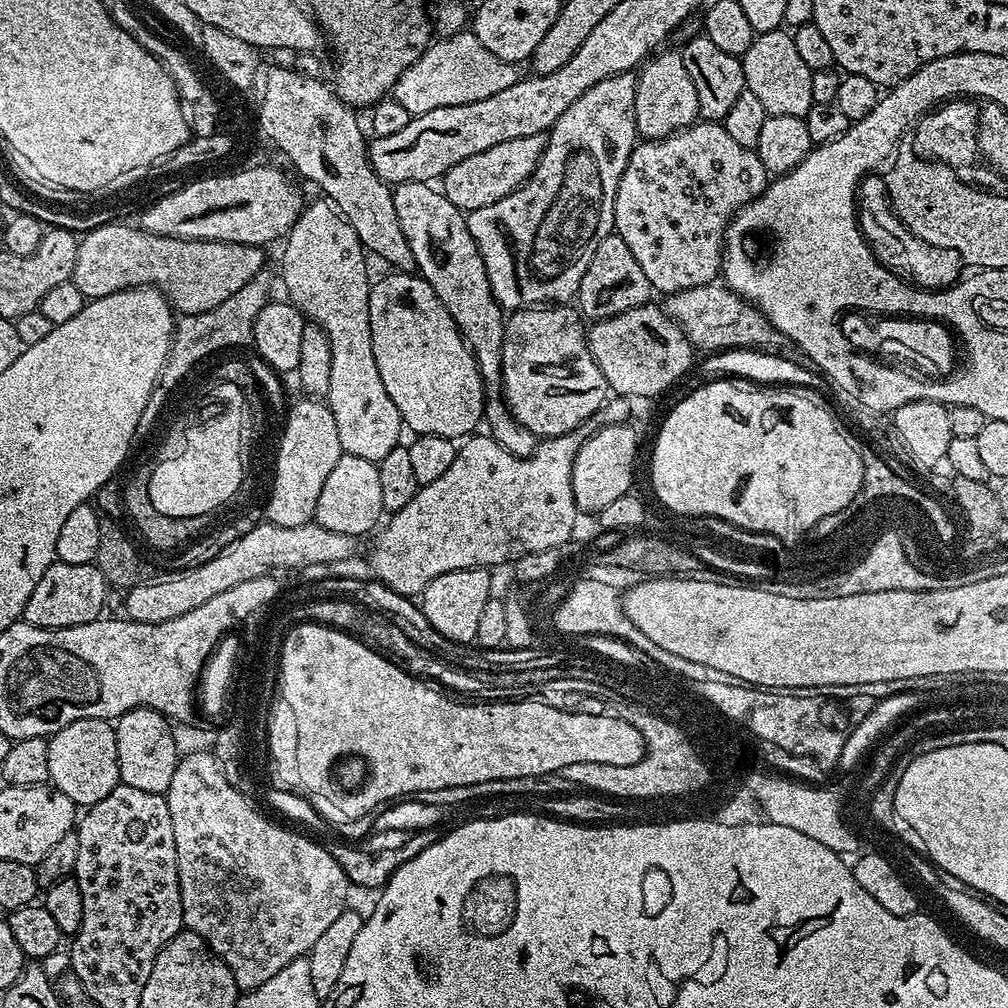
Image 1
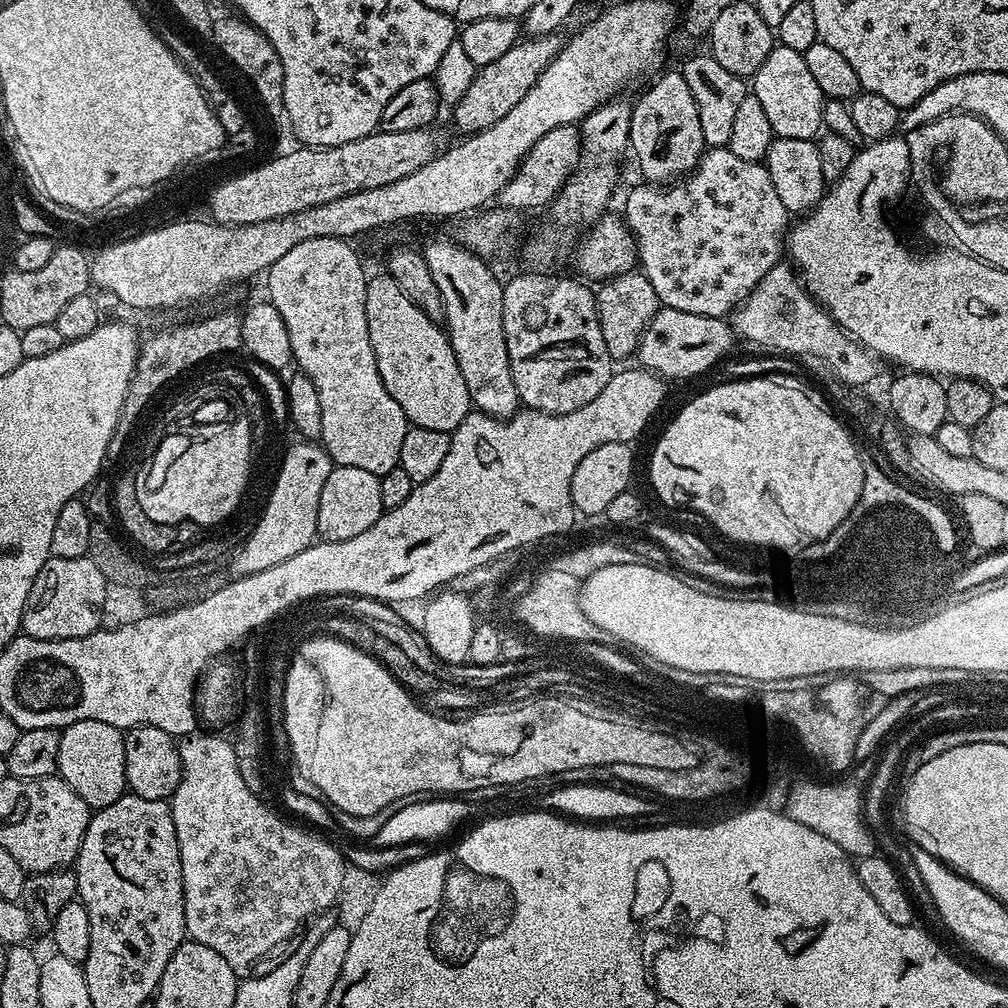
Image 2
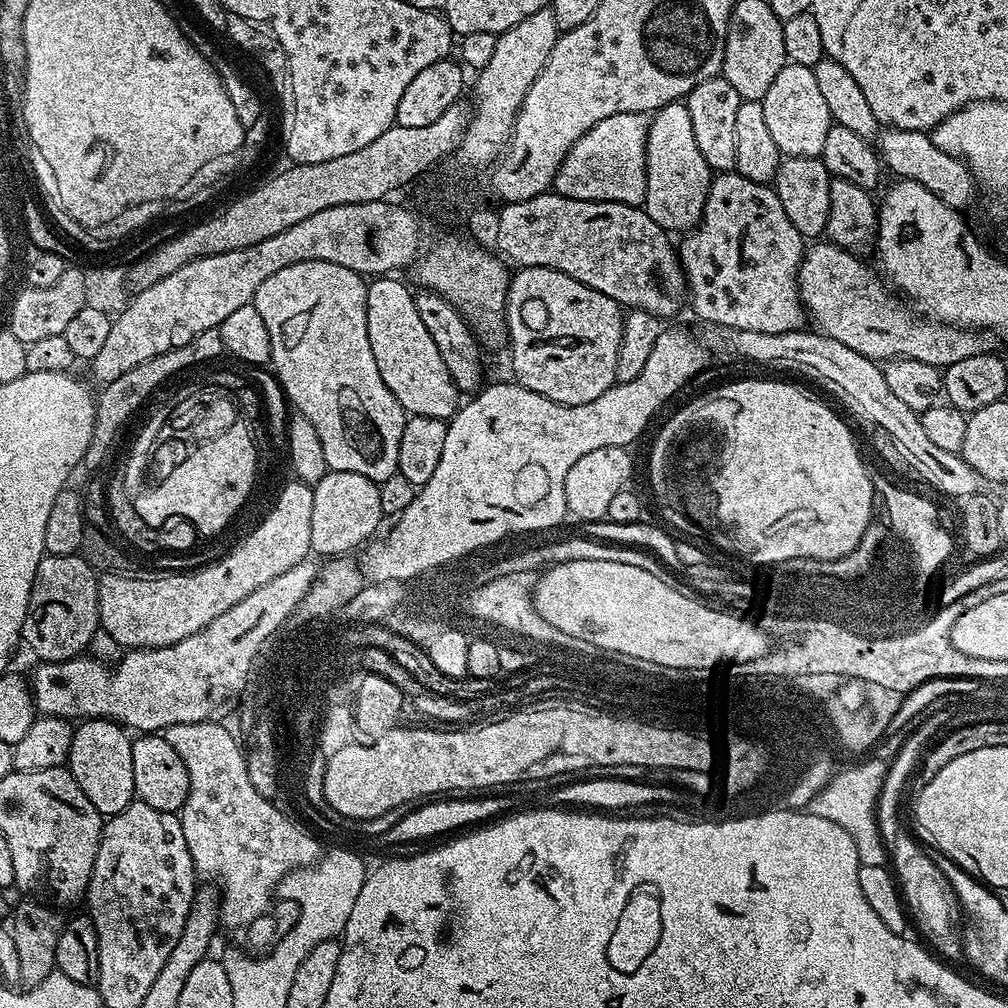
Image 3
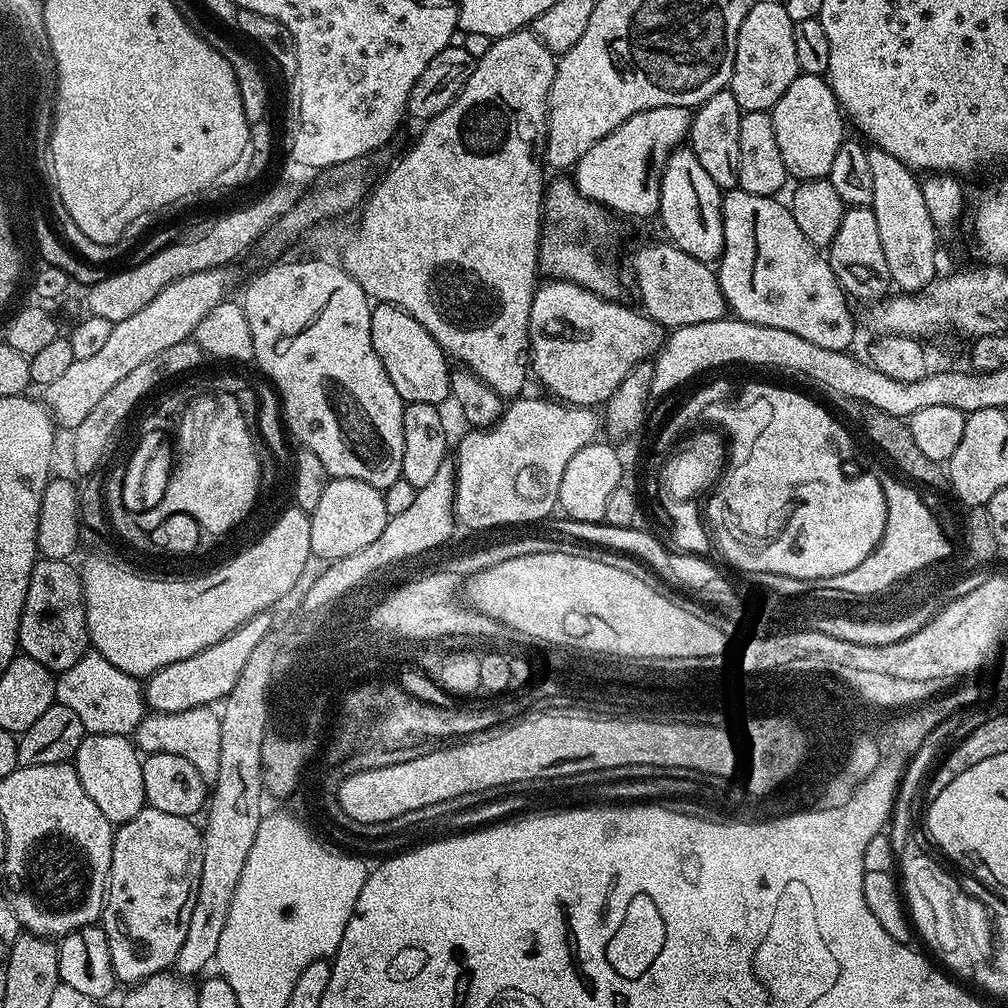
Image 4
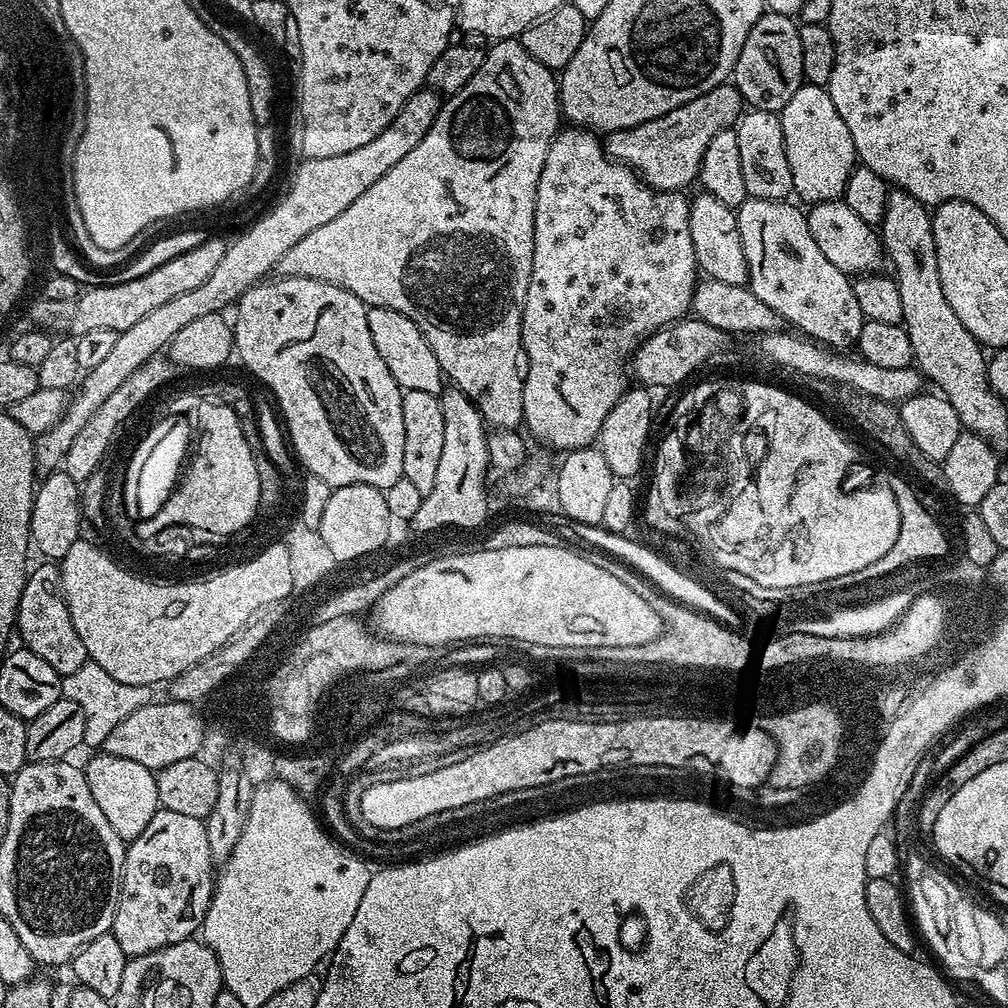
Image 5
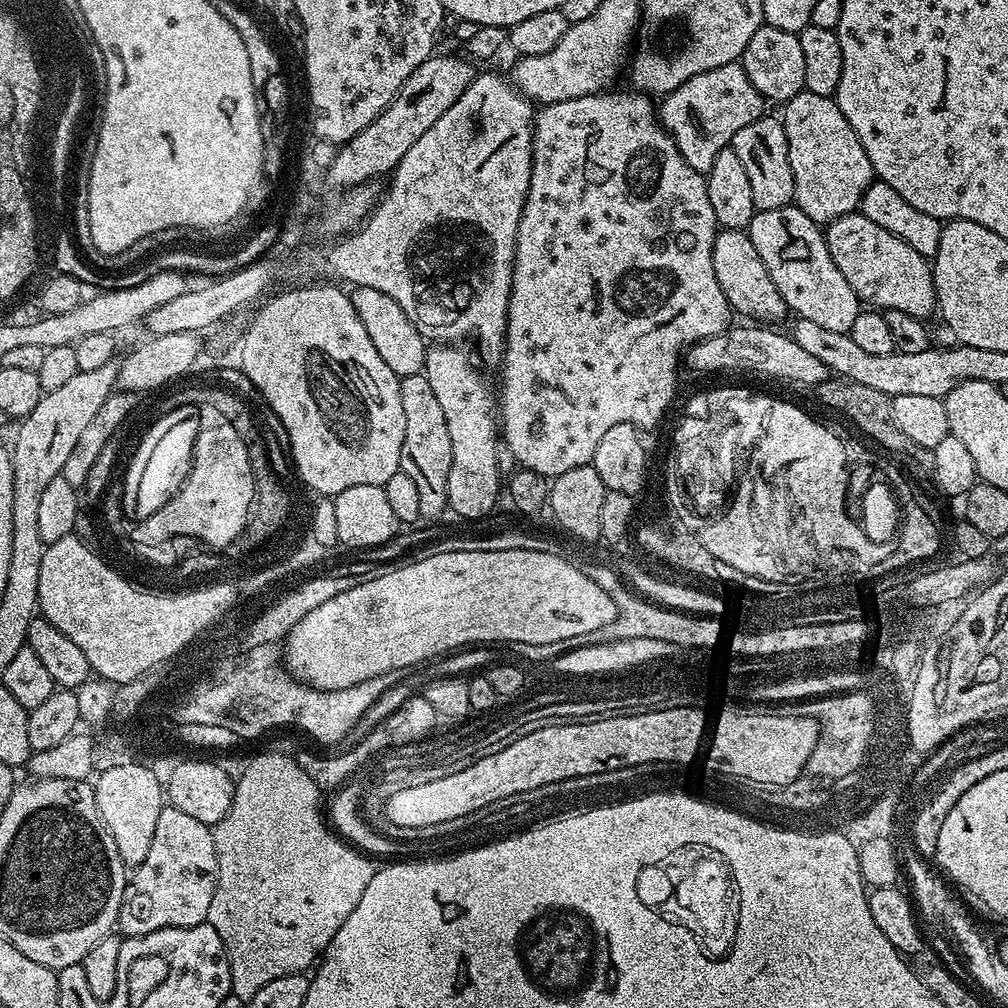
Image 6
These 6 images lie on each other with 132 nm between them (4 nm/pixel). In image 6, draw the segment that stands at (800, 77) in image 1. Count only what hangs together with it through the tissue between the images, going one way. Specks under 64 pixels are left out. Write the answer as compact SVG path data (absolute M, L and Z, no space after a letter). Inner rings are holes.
M805 90L786 101L783 108L790 170L794 174L795 207L821 226L857 211L874 173L858 134L854 134L850 122L846 122L835 99Z

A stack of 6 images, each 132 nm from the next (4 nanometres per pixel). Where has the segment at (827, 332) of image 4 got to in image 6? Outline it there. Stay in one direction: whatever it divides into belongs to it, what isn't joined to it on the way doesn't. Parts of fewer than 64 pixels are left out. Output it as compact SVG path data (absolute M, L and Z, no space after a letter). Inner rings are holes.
M789 206L778 210L757 212L746 231L748 237L754 242L754 250L758 250L774 286L778 286L778 294L782 294L789 313L795 314L802 320L818 322L818 326L824 327L825 330L851 333L854 318L858 318L862 310L862 301L850 286L850 282L842 278L842 270L834 266L834 258L824 241L821 225L814 223L800 208Z

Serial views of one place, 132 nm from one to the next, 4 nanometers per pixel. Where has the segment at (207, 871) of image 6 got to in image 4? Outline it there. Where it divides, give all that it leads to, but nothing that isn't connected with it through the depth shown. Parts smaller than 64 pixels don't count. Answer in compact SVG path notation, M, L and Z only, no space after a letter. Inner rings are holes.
M144 807L142 811L125 824L115 829L112 837L112 857L110 858L110 874L108 875L108 891L102 917L102 927L106 938L110 942L110 962L114 966L114 974L121 985L131 986L140 984L146 978L157 976L160 972L168 972L175 965L178 950L182 950L182 942L186 940L189 929L190 916L194 911L195 896L198 894L199 879L202 877L202 858L204 837L201 829L192 825L193 821L186 816L178 814L165 814L157 808Z

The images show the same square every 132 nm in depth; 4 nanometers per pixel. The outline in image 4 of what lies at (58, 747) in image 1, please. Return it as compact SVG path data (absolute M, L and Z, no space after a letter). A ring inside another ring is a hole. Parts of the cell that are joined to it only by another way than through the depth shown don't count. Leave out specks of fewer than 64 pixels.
M96 733L85 735L76 751L74 767L86 794L94 798L98 810L102 810L102 814L106 814L114 826L133 820L146 807L142 786L142 756L128 736Z

